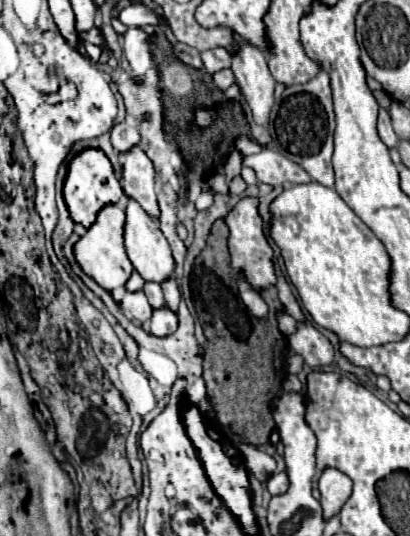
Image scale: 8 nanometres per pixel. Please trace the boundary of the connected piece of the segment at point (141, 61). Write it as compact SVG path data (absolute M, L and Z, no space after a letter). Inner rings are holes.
M129 28L123 36L123 54L131 68L131 78L135 82L143 82L151 62L151 48L149 48L149 36L139 28Z

